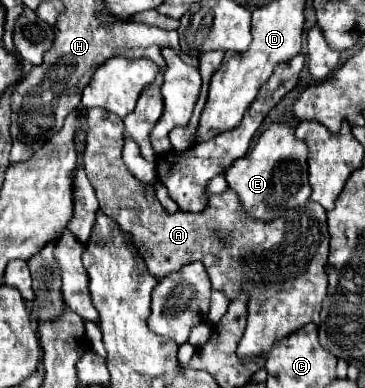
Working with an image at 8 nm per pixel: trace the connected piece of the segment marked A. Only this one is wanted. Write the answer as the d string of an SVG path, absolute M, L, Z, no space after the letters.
M90 109L88 123L84 167L100 201L100 211L114 217L122 231L132 235L148 271L160 281L188 261L200 261L208 271L214 291L222 291L230 301L236 293L246 291L248 321L238 343L242 361L266 361L276 341L290 337L308 323L318 325L318 309L328 293L324 265L330 243L326 211L318 203L306 203L272 223L262 223L246 215L232 191L224 191L208 199L206 211L178 211L170 215L158 203L154 191L142 187L122 161L122 119L106 109Z

